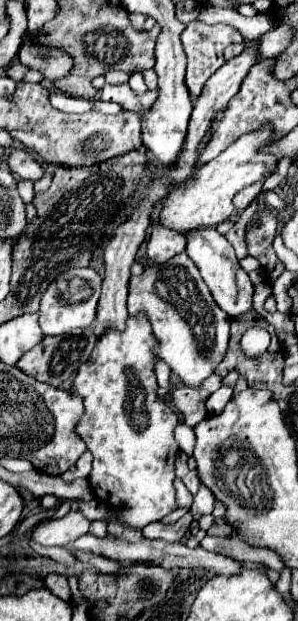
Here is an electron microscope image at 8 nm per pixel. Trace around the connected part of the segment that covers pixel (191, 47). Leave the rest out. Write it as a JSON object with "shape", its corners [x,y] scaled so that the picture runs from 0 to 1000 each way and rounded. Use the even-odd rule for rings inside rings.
{"shape":[[[648,32],[628,39],[628,45],[607,55],[607,68],[628,87],[621,135],[648,158],[674,151],[701,122],[755,103],[748,77],[782,68],[822,71],[802,48],[748,39],[701,42],[668,32]]]}

